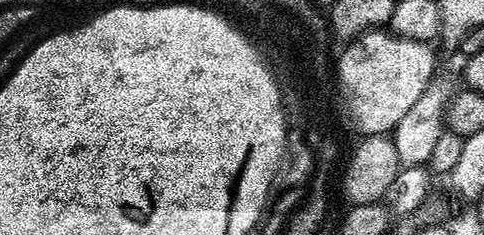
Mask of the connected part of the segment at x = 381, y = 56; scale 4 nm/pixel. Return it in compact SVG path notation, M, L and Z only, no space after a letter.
M367 30L355 35L338 58L342 62L343 88L354 92L354 112L370 133L386 134L408 114L416 98L424 94L428 82L436 75L434 52L429 43L396 36L389 30Z

